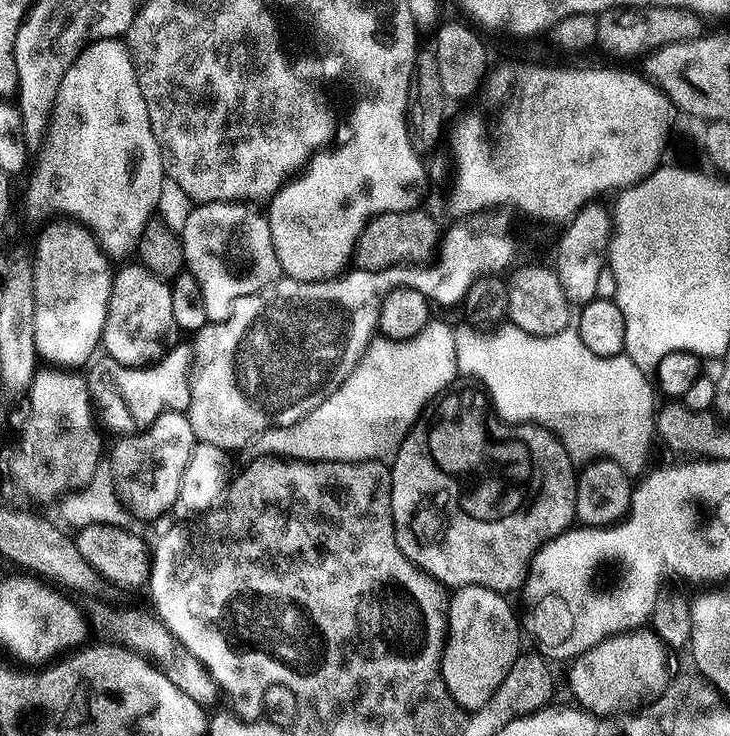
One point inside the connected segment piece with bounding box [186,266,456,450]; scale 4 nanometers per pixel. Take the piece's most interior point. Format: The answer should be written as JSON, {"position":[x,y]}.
{"position":[281,351]}

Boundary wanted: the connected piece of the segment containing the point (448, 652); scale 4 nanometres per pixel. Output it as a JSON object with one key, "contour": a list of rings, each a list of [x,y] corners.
{"contour":[[[466,586],[465,588],[457,588],[451,593],[448,602],[448,630],[444,638],[444,653],[440,659],[440,673],[444,675],[446,686],[450,690],[452,697],[456,699],[461,709],[479,710],[484,708],[490,702],[490,698],[498,690],[498,686],[502,686],[502,682],[506,678],[506,674],[510,674],[510,670],[514,666],[514,662],[522,655],[522,647],[520,648],[520,628],[522,632],[522,624],[516,621],[516,616],[512,613],[512,608],[507,604],[505,597],[499,592],[490,590],[486,586]]]}

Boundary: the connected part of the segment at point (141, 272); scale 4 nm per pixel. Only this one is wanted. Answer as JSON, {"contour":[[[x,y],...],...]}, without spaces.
{"contour":[[[139,262],[117,267],[112,277],[106,322],[100,335],[103,351],[114,362],[131,368],[146,368],[161,360],[177,343],[180,327],[174,322],[170,303],[171,283],[154,275]]]}

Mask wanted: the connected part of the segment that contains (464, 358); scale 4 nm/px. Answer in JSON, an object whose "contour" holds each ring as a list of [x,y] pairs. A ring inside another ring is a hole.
{"contour":[[[511,322],[501,323],[495,328],[467,325],[454,330],[456,371],[461,377],[471,378],[482,385],[501,418],[509,424],[537,424],[554,433],[573,465],[583,466],[593,460],[613,460],[633,473],[643,470],[648,462],[648,451],[652,448],[652,438],[654,442],[657,393],[653,381],[645,372],[638,370],[638,366],[634,366],[631,358],[623,354],[593,354],[574,326],[563,328],[558,334],[542,336],[528,334]]]}

